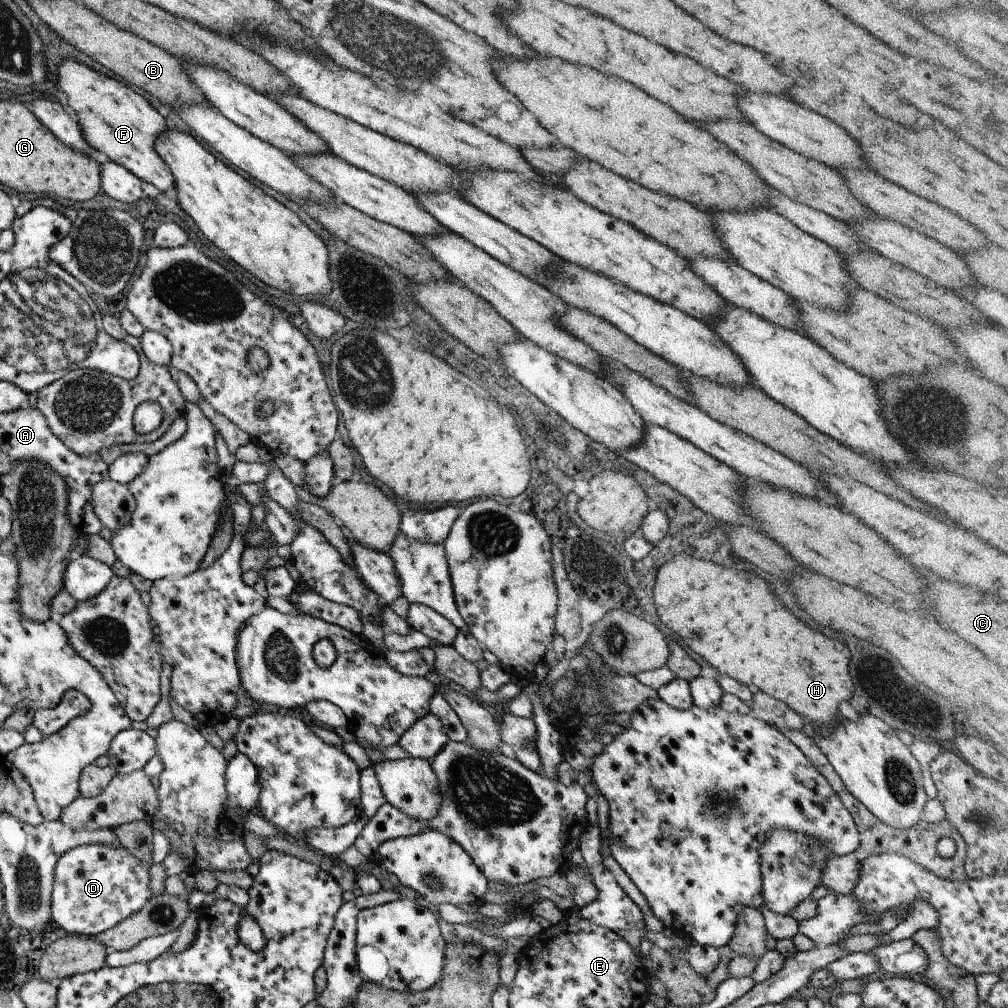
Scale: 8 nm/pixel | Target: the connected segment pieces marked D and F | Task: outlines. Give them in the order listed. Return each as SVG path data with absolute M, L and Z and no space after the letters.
M85 845L68 850L58 858L54 866L52 891L50 894L50 917L67 934L95 936L126 916L138 911L151 896L149 892L148 865L127 852L125 847Z
M61 58L58 62L55 85L65 92L67 106L75 112L80 133L92 149L105 154L109 161L124 166L159 192L173 191L171 171L154 149L155 138L167 129L165 119L143 96L71 58Z

